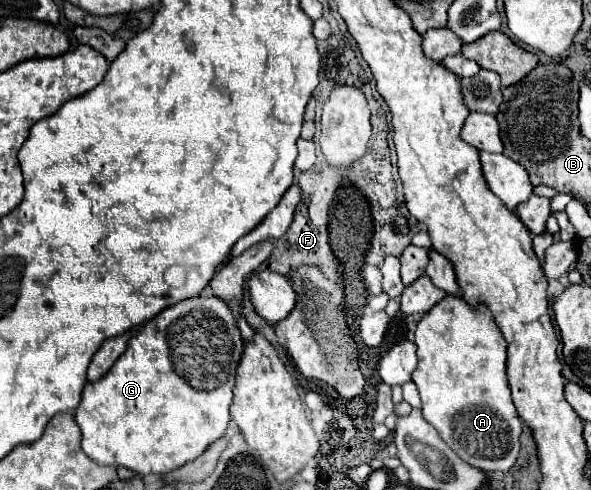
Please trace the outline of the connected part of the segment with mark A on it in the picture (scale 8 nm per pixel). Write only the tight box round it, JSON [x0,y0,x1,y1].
[413,296,523,472]

